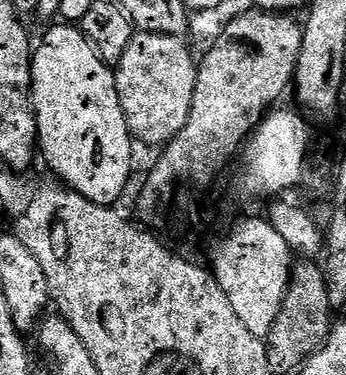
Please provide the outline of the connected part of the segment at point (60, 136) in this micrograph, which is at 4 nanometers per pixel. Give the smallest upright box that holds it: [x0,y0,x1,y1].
[32,24,134,206]

